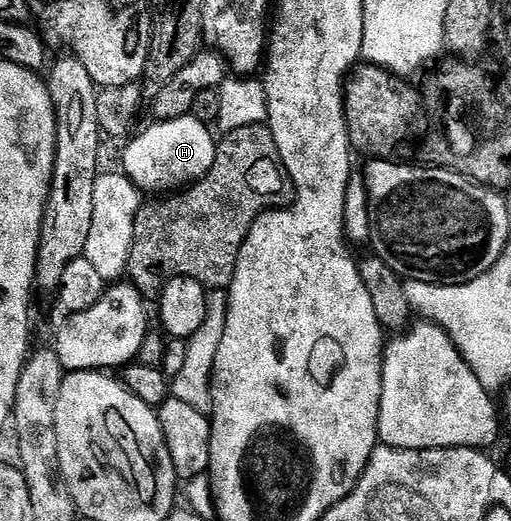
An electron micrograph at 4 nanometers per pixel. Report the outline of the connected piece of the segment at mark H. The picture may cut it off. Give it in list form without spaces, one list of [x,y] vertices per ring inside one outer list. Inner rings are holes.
[[[193,114],[176,116],[174,120],[157,120],[150,128],[145,128],[125,148],[121,160],[125,163],[123,172],[140,189],[142,193],[157,192],[153,194],[169,194],[174,190],[184,189],[186,186],[202,180],[211,170],[217,157],[218,141],[213,140],[209,128],[201,120],[196,120]]]

